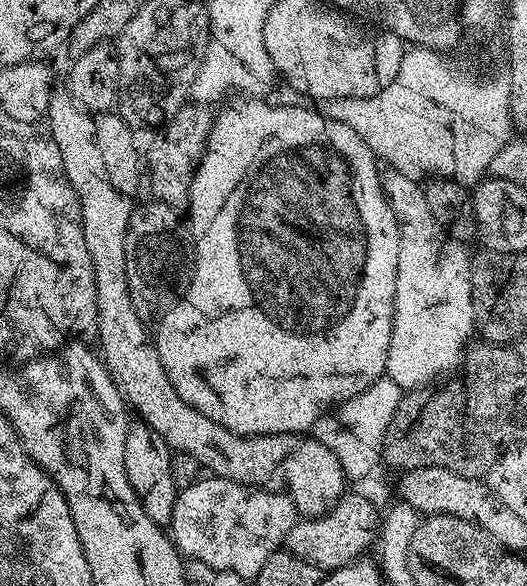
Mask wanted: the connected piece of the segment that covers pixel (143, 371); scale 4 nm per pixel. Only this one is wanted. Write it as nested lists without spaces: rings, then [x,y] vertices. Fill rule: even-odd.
[[[57,87],[54,88],[53,95],[51,97],[51,103],[49,104],[49,111],[47,114],[47,132],[52,137],[53,142],[59,147],[59,155],[63,155],[63,167],[65,168],[65,174],[67,179],[71,183],[71,187],[75,191],[75,195],[81,200],[81,226],[85,232],[85,242],[87,243],[87,251],[91,255],[91,261],[93,263],[93,274],[96,279],[96,291],[97,291],[97,328],[95,330],[95,338],[101,344],[99,348],[99,356],[102,361],[105,362],[107,371],[111,375],[111,379],[117,385],[117,390],[121,392],[122,397],[125,399],[125,404],[130,410],[142,422],[145,422],[147,427],[151,427],[152,431],[161,435],[163,439],[172,449],[174,454],[180,455],[182,458],[188,459],[190,457],[193,461],[198,461],[202,465],[206,474],[222,477],[223,479],[231,479],[235,483],[240,485],[246,485],[249,489],[266,489],[268,493],[280,493],[282,491],[288,493],[289,498],[297,504],[298,514],[302,518],[312,519],[315,517],[322,517],[324,513],[329,513],[333,510],[338,503],[341,502],[342,497],[346,496],[347,478],[343,467],[339,463],[339,459],[335,459],[335,455],[327,447],[323,447],[323,443],[319,443],[317,438],[312,435],[306,435],[305,433],[268,433],[262,437],[244,437],[238,433],[233,433],[227,427],[223,427],[219,423],[215,423],[211,419],[207,419],[207,415],[203,415],[195,407],[191,407],[186,401],[184,401],[179,395],[179,391],[175,391],[175,387],[171,383],[171,379],[167,375],[167,371],[163,367],[163,359],[161,358],[161,351],[157,347],[154,334],[151,332],[150,326],[143,319],[139,319],[139,311],[135,311],[135,303],[131,303],[131,295],[129,294],[129,284],[127,283],[127,255],[125,254],[125,240],[127,239],[127,227],[129,226],[129,220],[133,214],[135,206],[138,204],[139,198],[137,198],[137,180],[142,180],[143,177],[143,165],[137,162],[137,141],[133,138],[135,133],[134,126],[130,125],[124,117],[118,115],[116,112],[110,111],[108,113],[99,113],[94,116],[88,109],[82,109],[78,105],[77,100],[69,94],[68,88]]]

